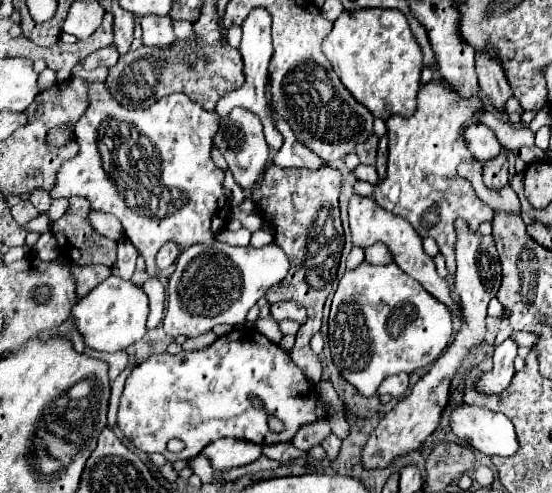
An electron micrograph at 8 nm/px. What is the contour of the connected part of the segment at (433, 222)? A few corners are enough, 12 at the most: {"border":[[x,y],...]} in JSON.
{"border":[[421,85],[389,117],[387,179],[373,197],[433,237],[455,273],[455,221],[495,215],[471,181],[463,135],[481,97]]}

